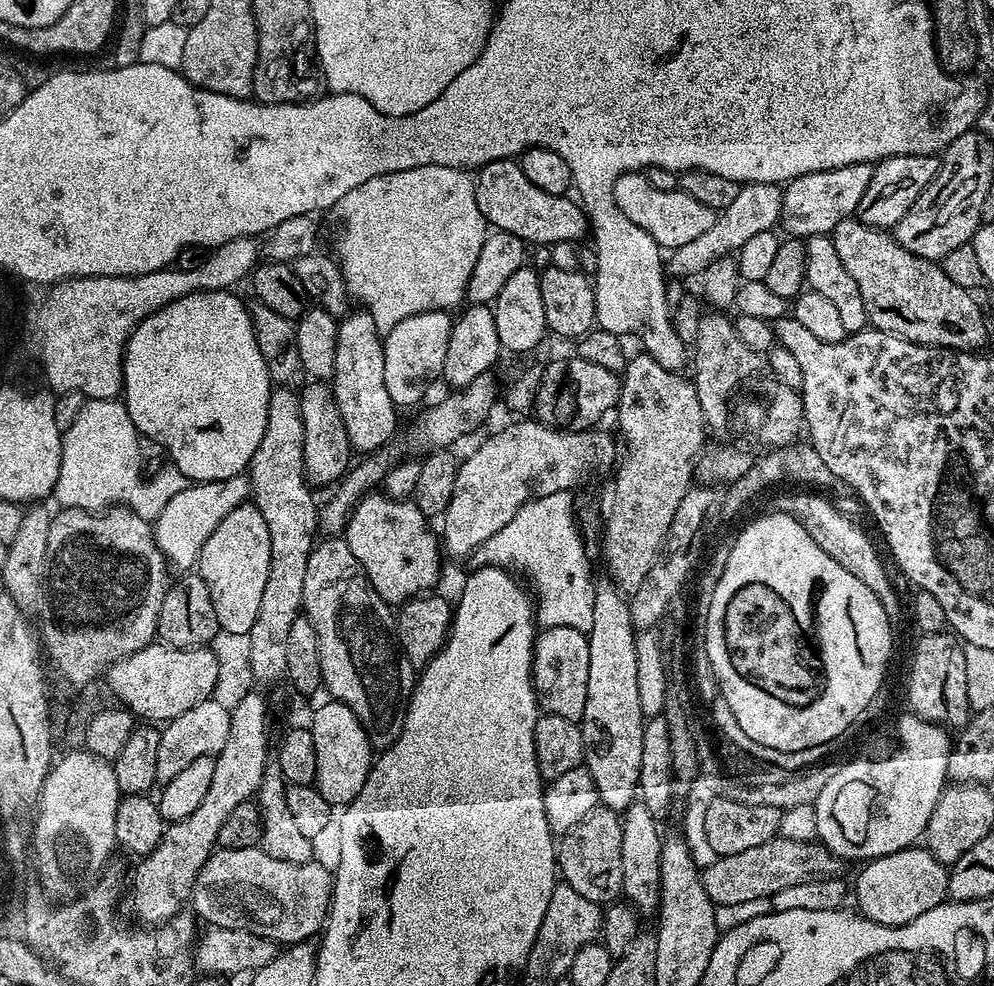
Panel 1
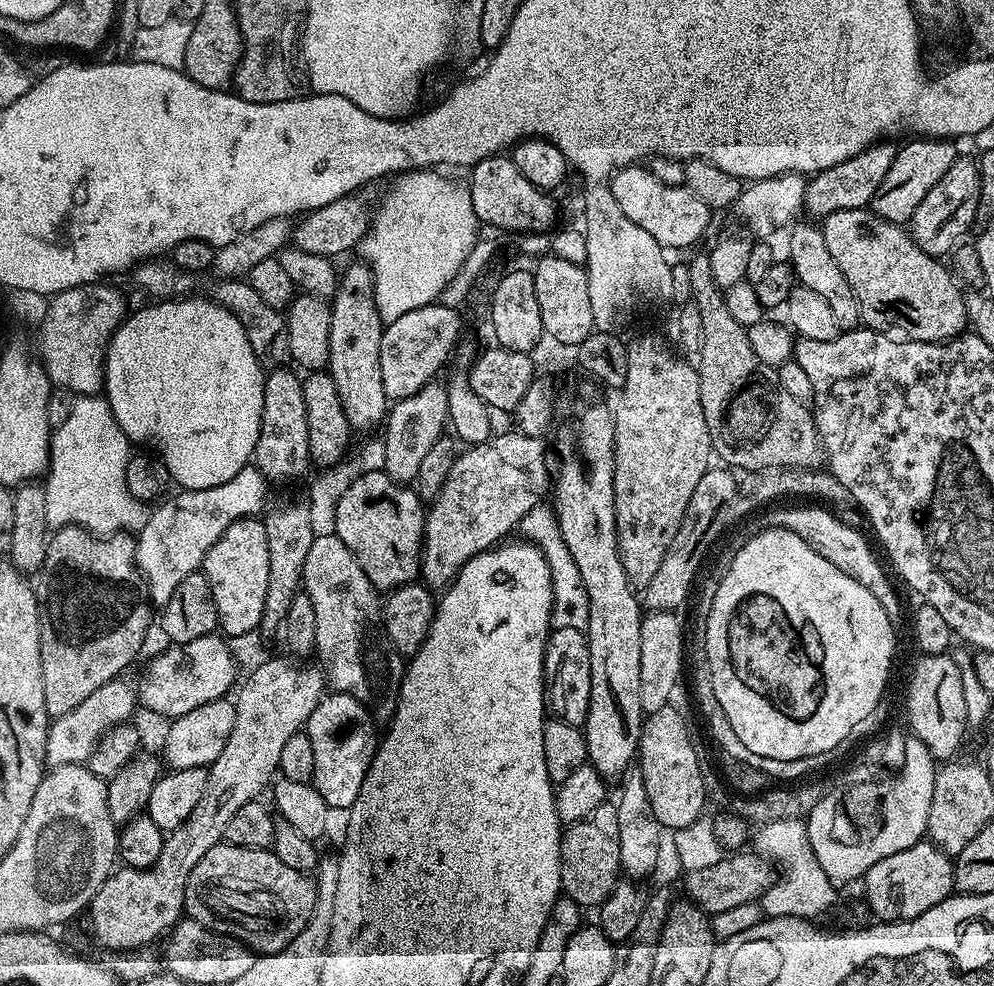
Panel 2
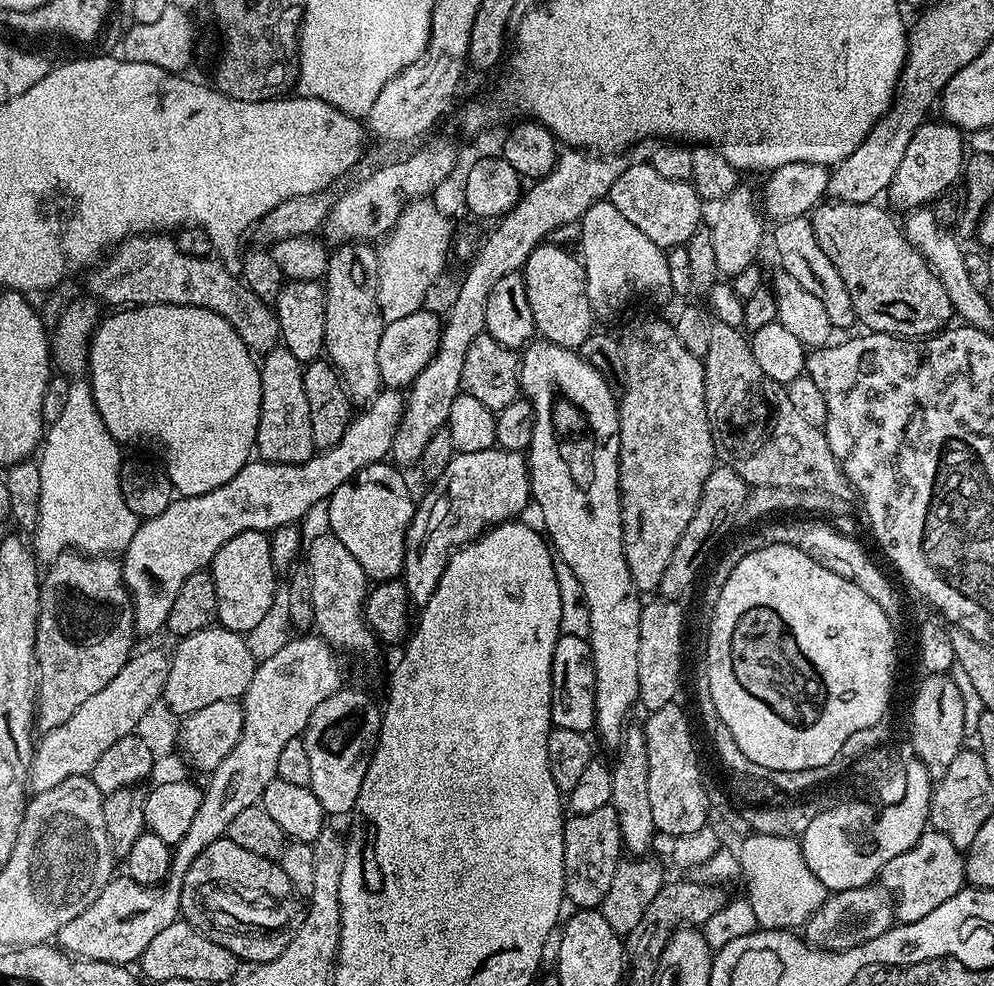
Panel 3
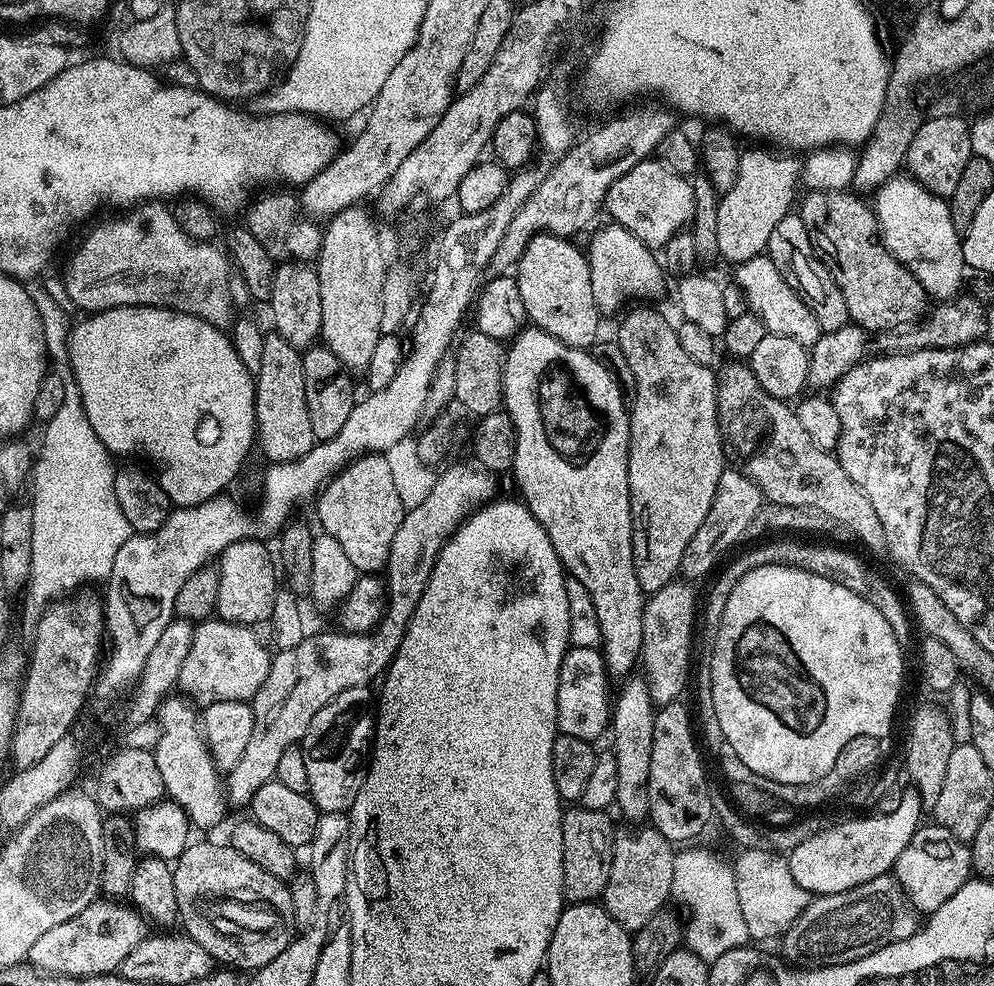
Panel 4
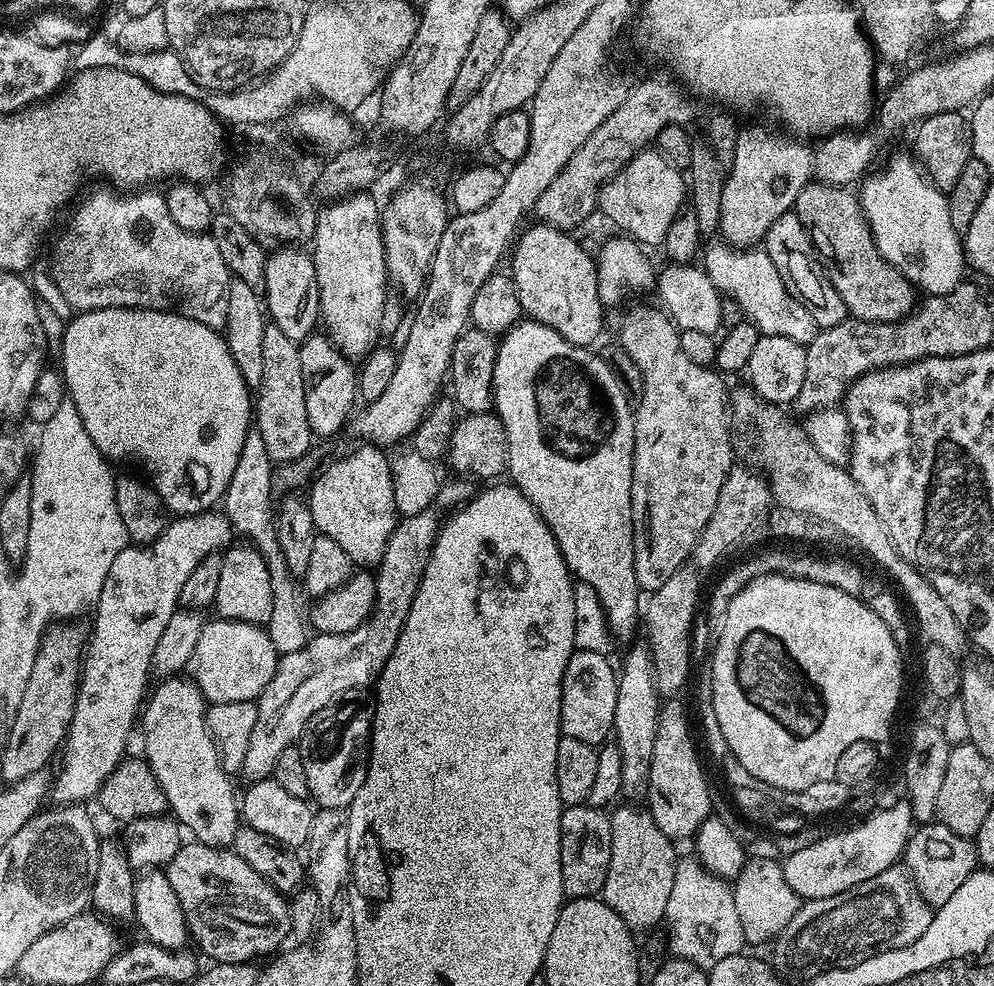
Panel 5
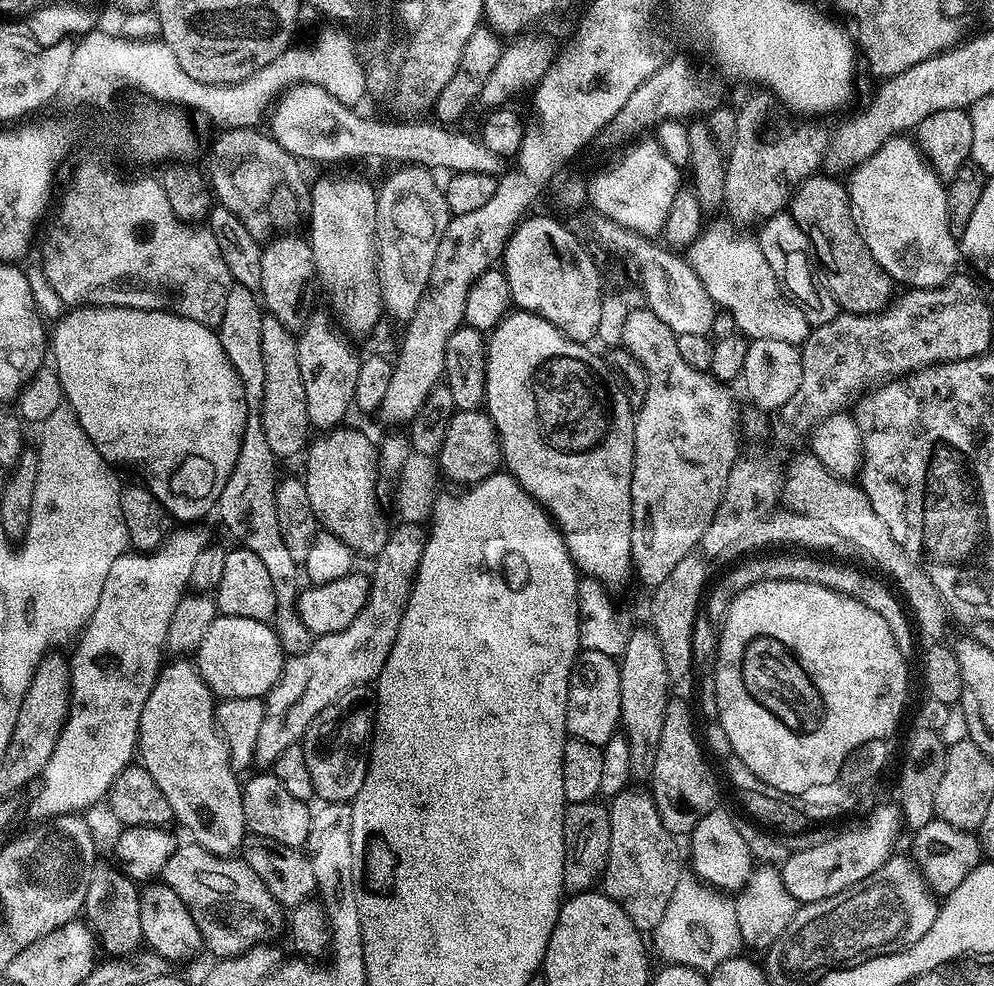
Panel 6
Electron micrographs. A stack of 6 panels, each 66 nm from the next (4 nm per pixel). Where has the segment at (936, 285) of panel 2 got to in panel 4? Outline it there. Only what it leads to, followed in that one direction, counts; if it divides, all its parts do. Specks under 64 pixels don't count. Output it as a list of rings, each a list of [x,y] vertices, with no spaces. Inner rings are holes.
[[[851,191],[842,192],[808,192],[805,200],[798,204],[798,214],[806,222],[810,242],[816,248],[816,255],[830,270],[842,298],[846,298],[846,310],[851,323],[859,324],[865,333],[884,332],[887,328],[904,328],[912,324],[920,315],[930,308],[930,297],[925,292],[918,278],[898,258],[891,255],[883,243],[878,240],[878,225],[875,211],[863,204],[859,195]]]

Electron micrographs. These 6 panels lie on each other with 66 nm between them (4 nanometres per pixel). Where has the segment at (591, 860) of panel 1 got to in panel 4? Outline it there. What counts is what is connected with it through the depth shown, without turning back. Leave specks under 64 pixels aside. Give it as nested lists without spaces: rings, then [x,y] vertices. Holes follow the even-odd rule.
[[[572,806],[565,811],[562,818],[562,874],[565,901],[573,904],[591,904],[603,897],[606,882],[610,878],[614,843],[612,820],[608,815],[607,811],[583,806]]]

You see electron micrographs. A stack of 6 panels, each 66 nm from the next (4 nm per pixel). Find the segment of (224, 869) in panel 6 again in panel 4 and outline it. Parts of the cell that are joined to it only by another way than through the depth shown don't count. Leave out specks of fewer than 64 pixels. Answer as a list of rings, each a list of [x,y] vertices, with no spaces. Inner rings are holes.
[[[189,843],[174,861],[172,877],[183,931],[219,965],[232,970],[261,968],[274,962],[294,939],[298,921],[289,885],[227,843]]]

